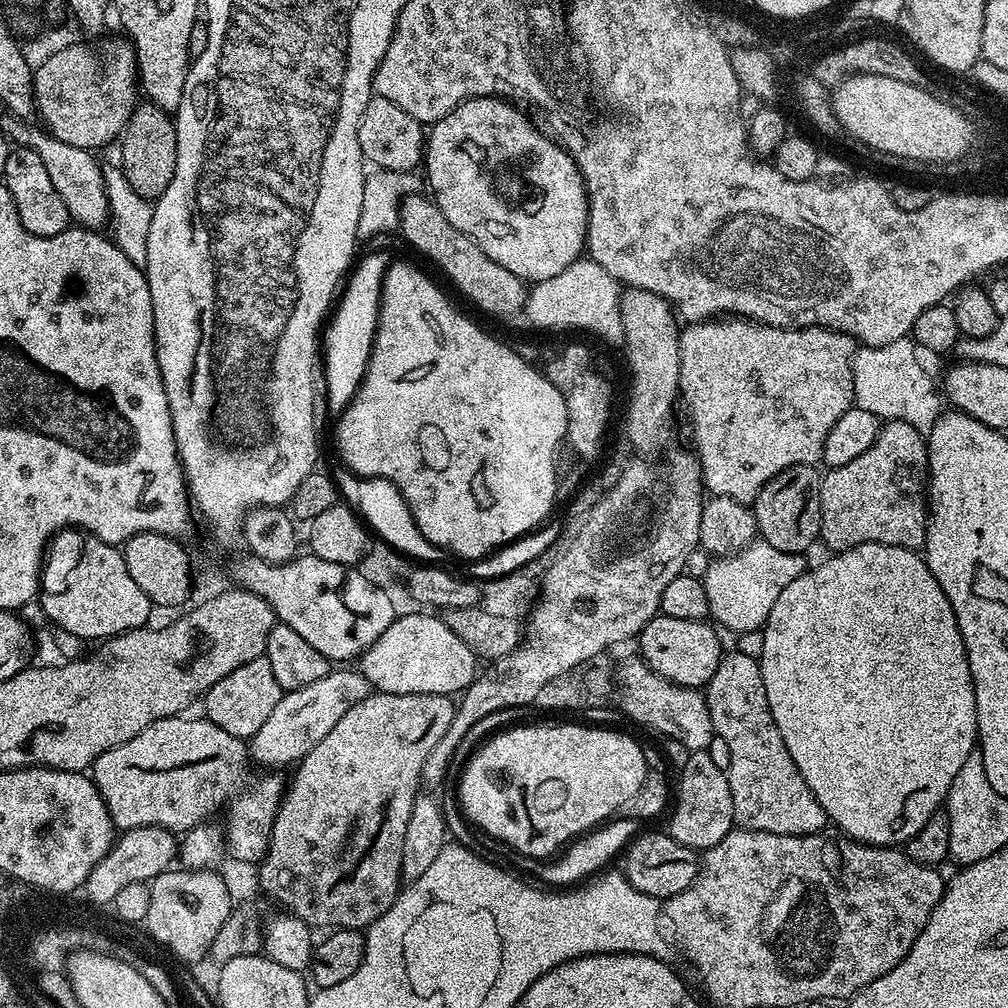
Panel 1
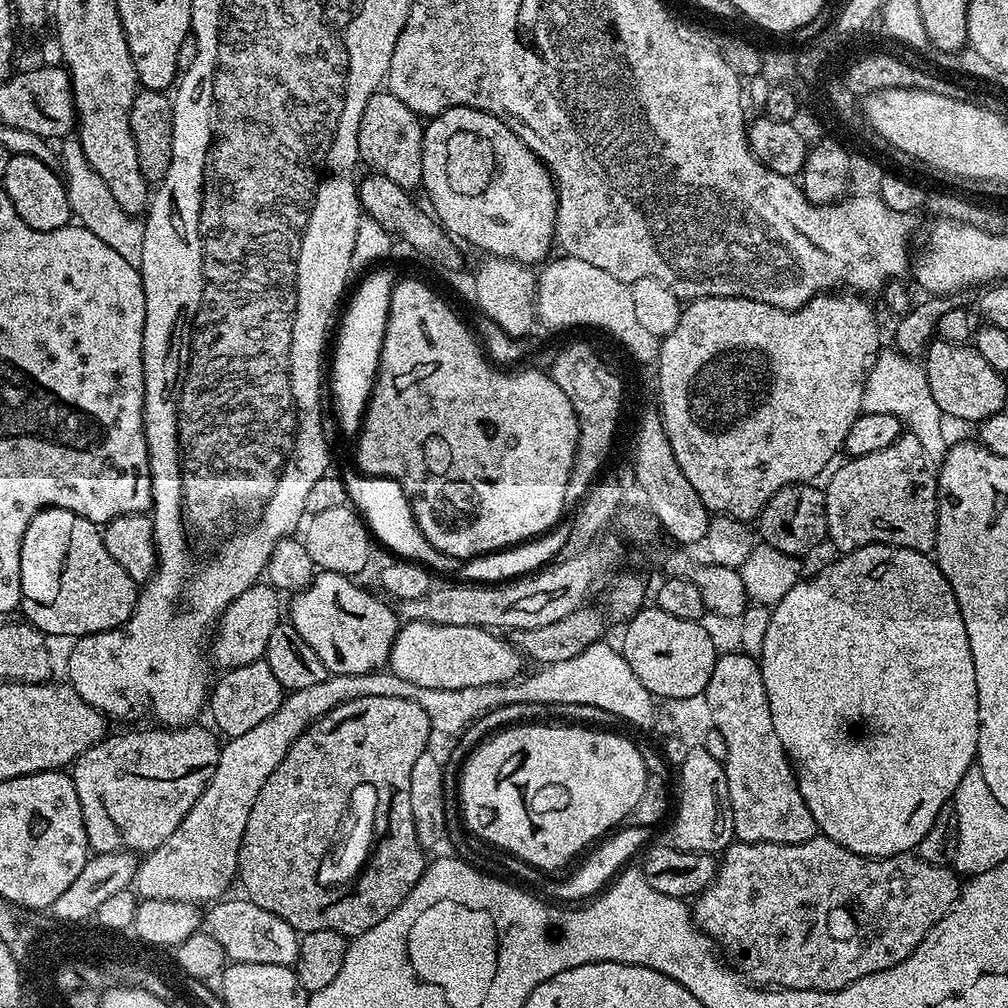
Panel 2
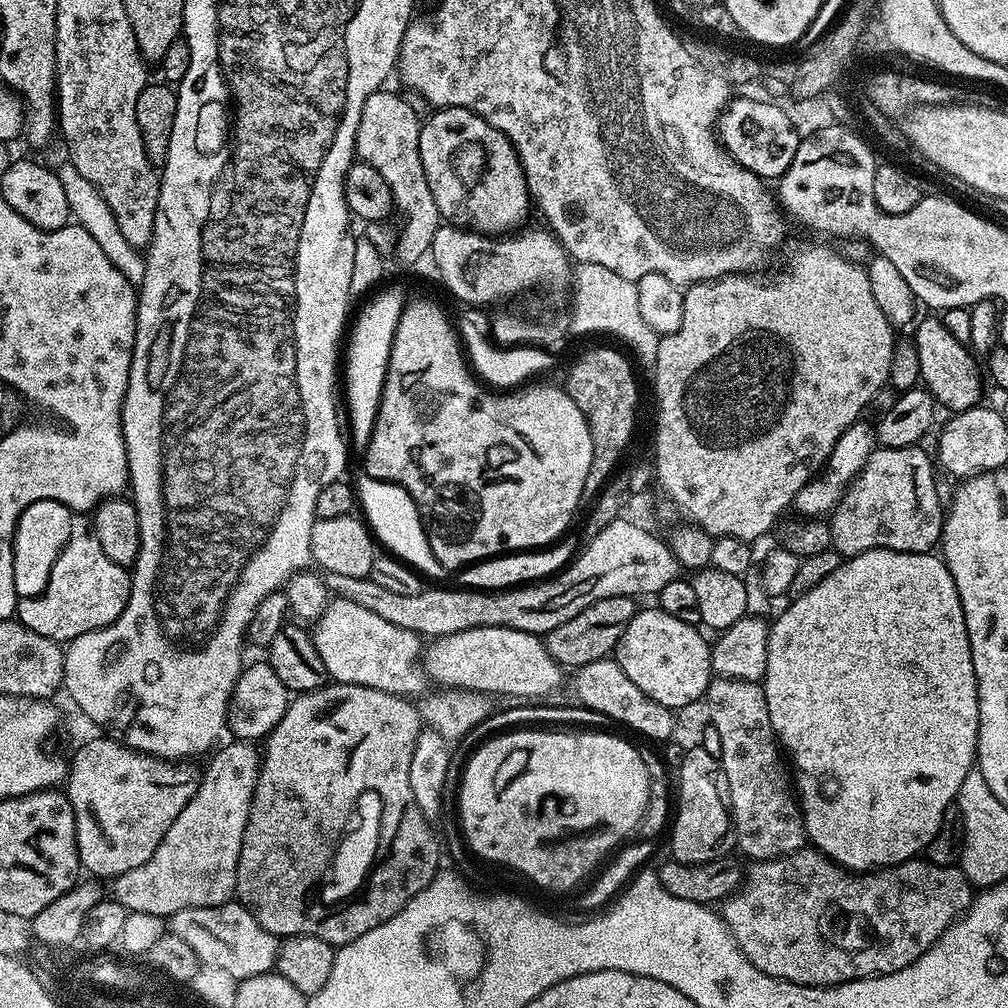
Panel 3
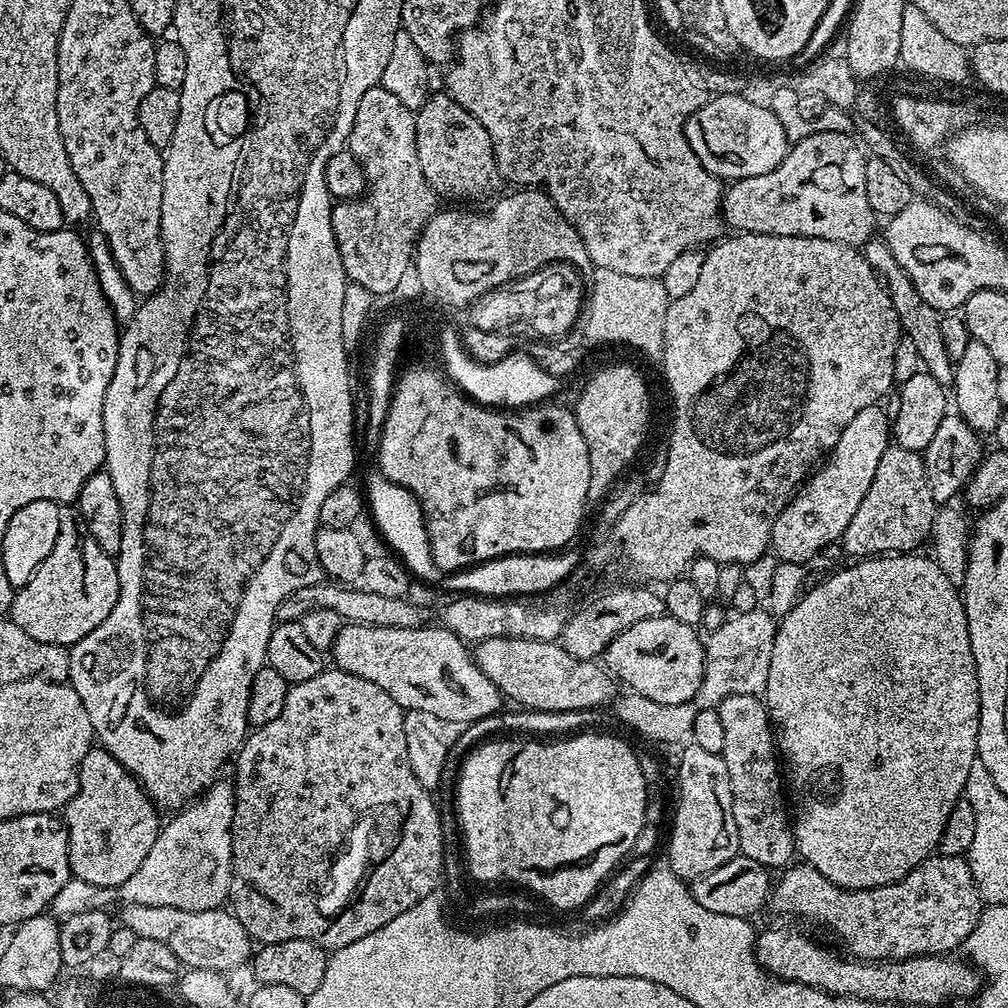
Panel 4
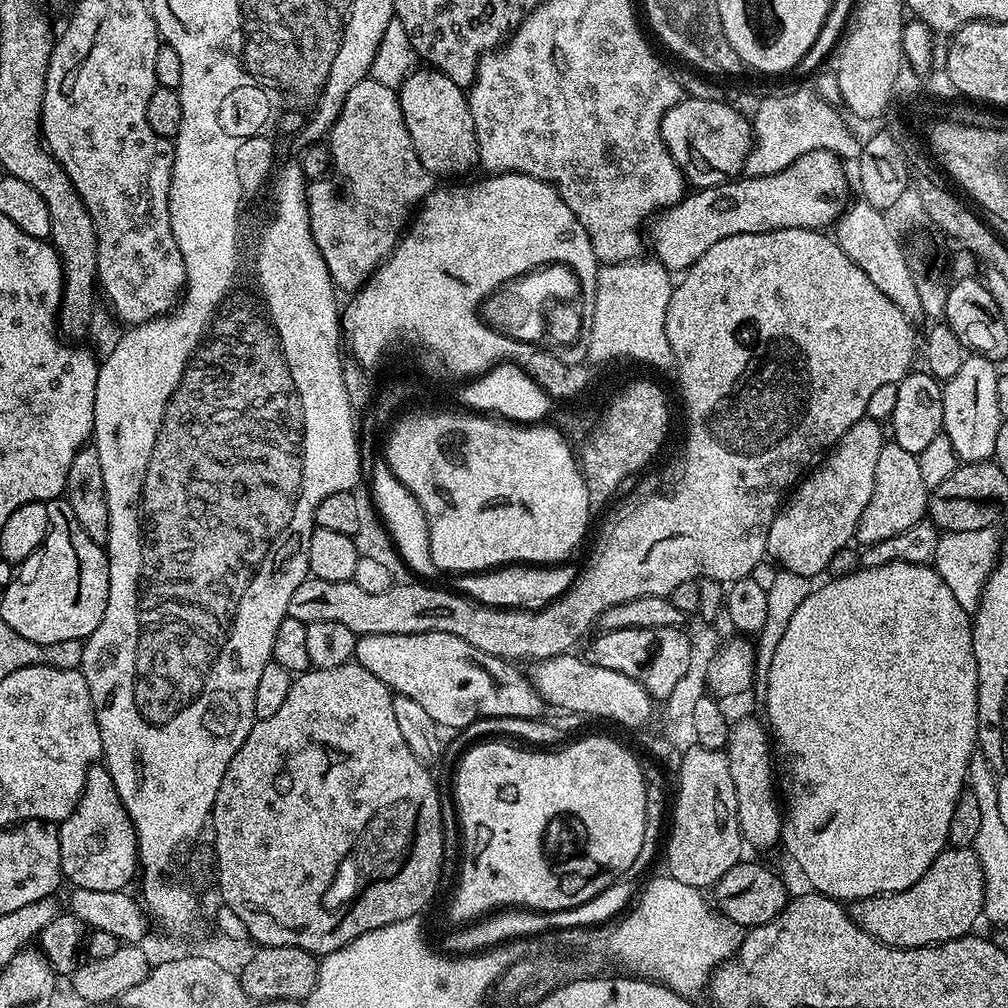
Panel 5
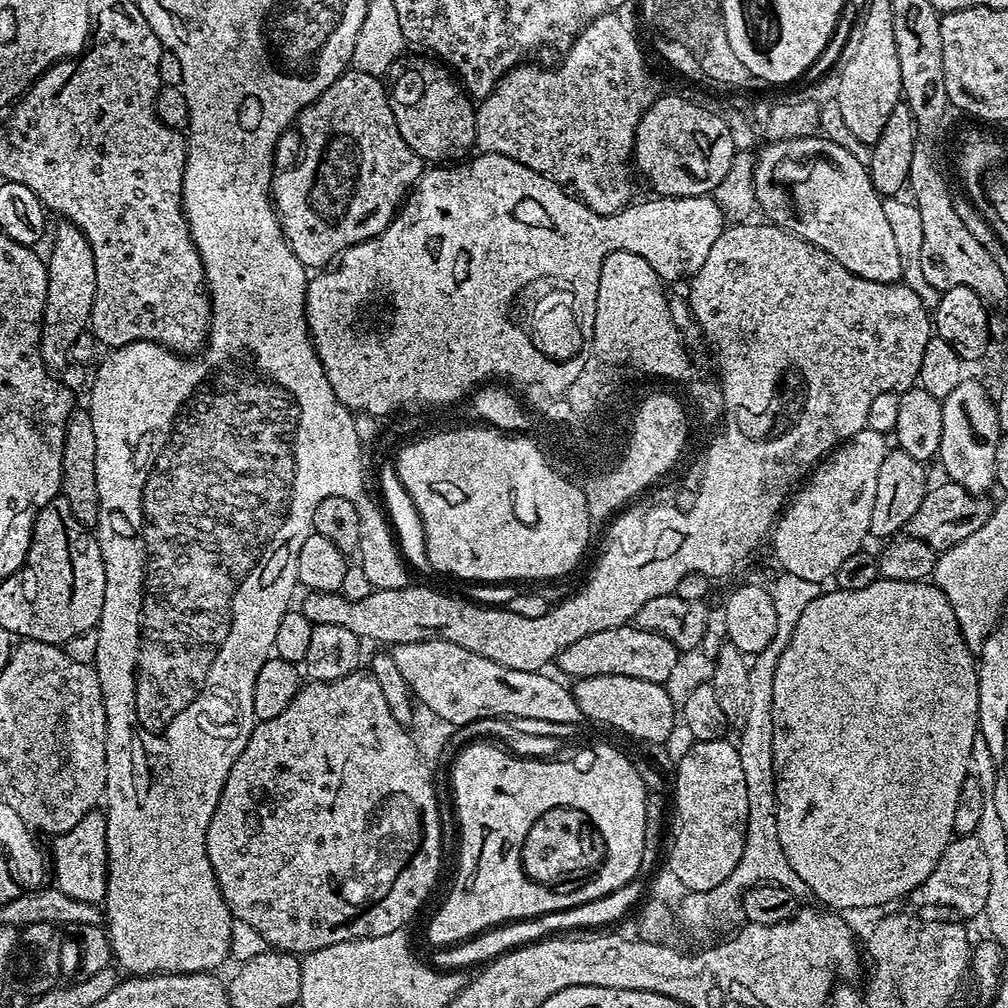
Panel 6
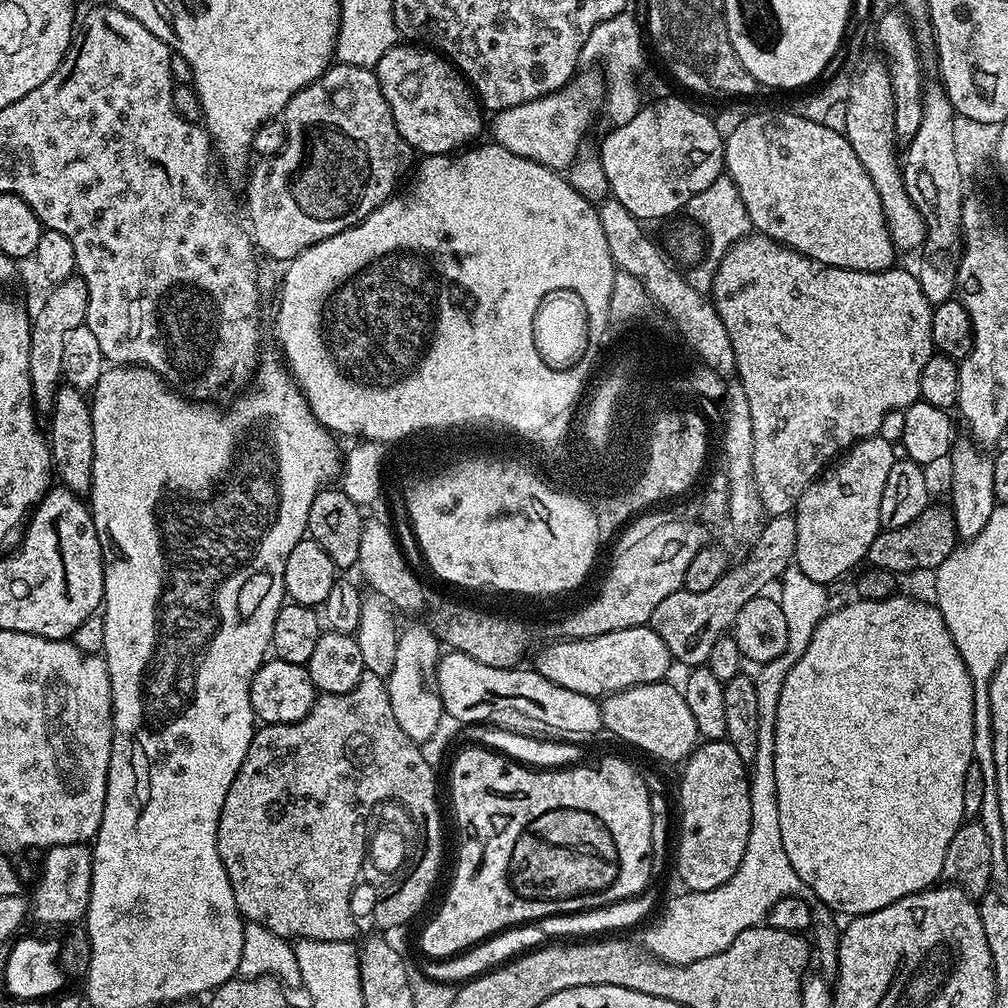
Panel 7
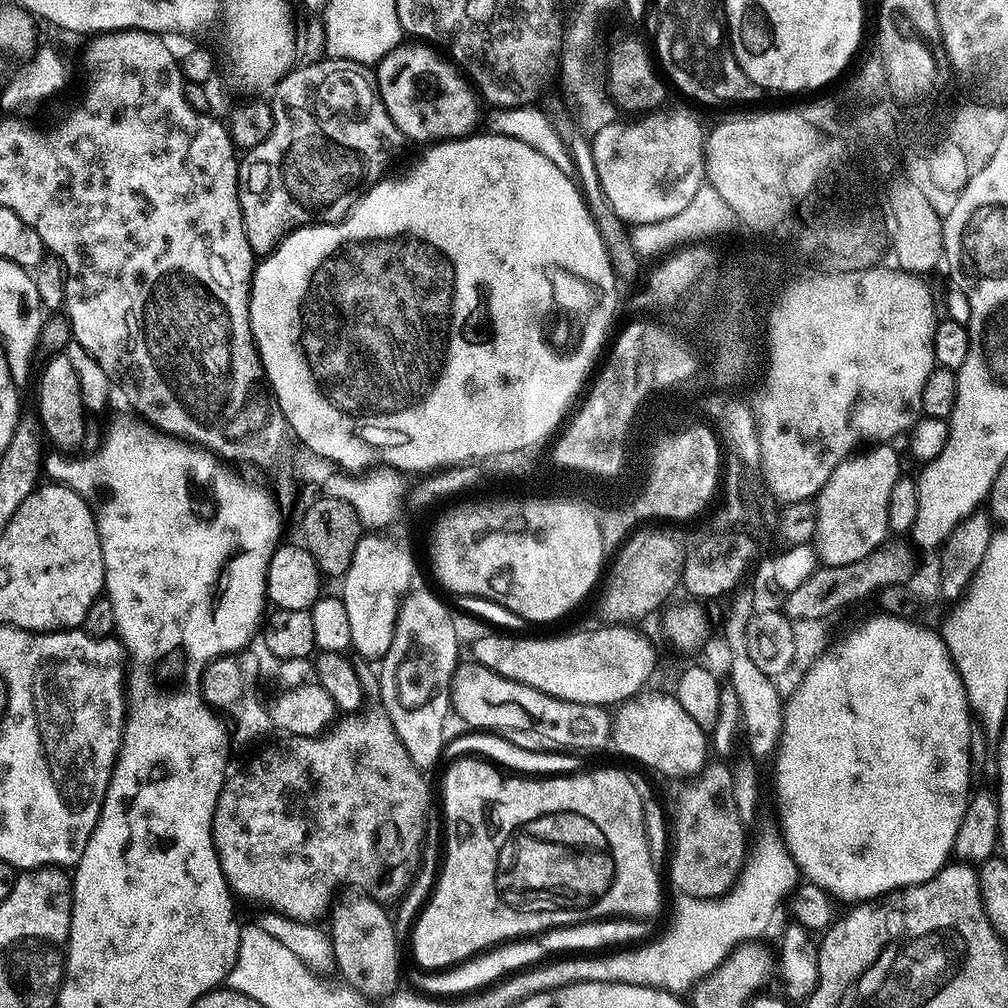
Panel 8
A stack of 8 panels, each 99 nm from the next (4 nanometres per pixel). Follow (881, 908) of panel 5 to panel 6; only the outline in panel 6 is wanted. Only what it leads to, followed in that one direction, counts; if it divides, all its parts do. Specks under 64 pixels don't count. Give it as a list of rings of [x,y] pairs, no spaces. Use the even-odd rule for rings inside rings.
[[[976,835],[956,836],[946,846],[942,858],[938,858],[938,866],[930,870],[930,878],[922,882],[910,897],[920,908],[949,908],[964,916],[980,916],[986,906],[987,895],[990,894],[990,862],[986,858],[986,850]]]

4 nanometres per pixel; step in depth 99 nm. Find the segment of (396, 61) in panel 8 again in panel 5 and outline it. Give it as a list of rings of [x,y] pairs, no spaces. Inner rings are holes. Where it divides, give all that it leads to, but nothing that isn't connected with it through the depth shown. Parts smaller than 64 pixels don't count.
[[[420,66],[400,83],[398,95],[406,130],[410,130],[410,142],[414,142],[422,166],[426,166],[433,177],[460,176],[477,167],[480,141],[476,139],[465,89],[450,82],[446,74]]]

